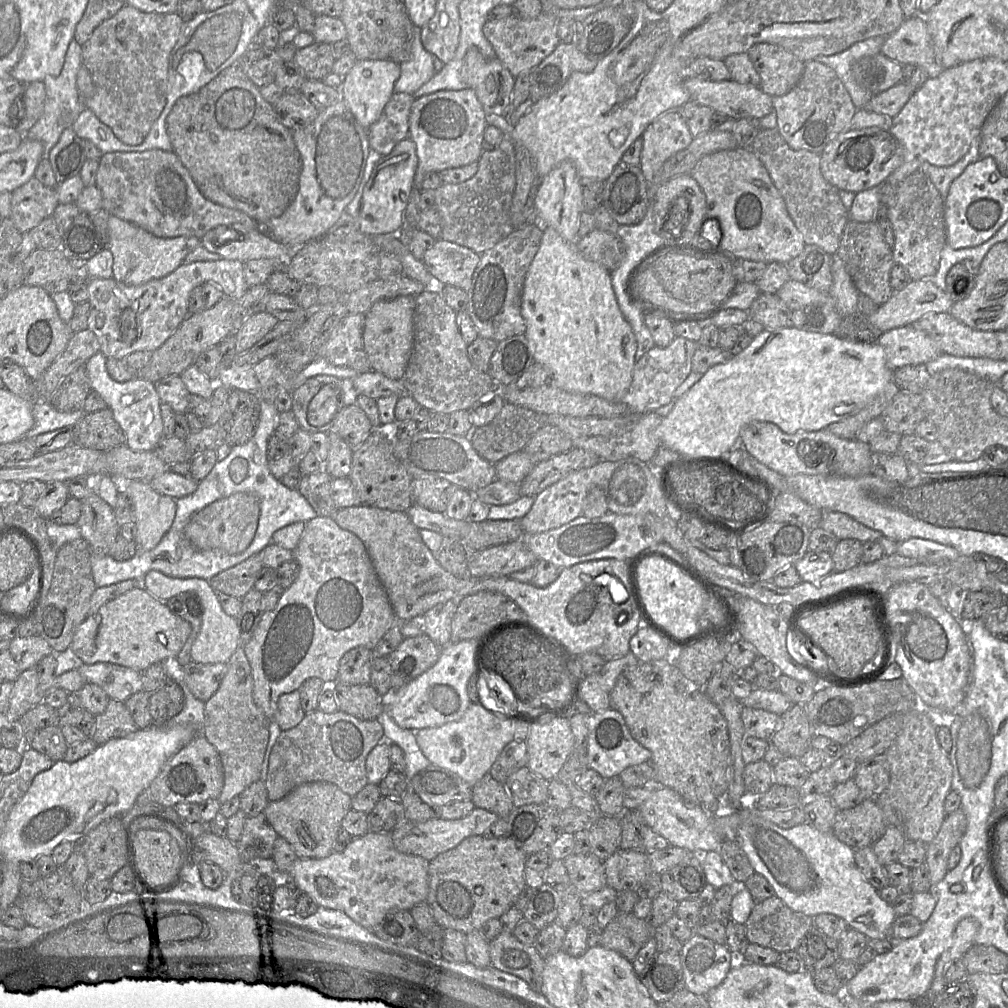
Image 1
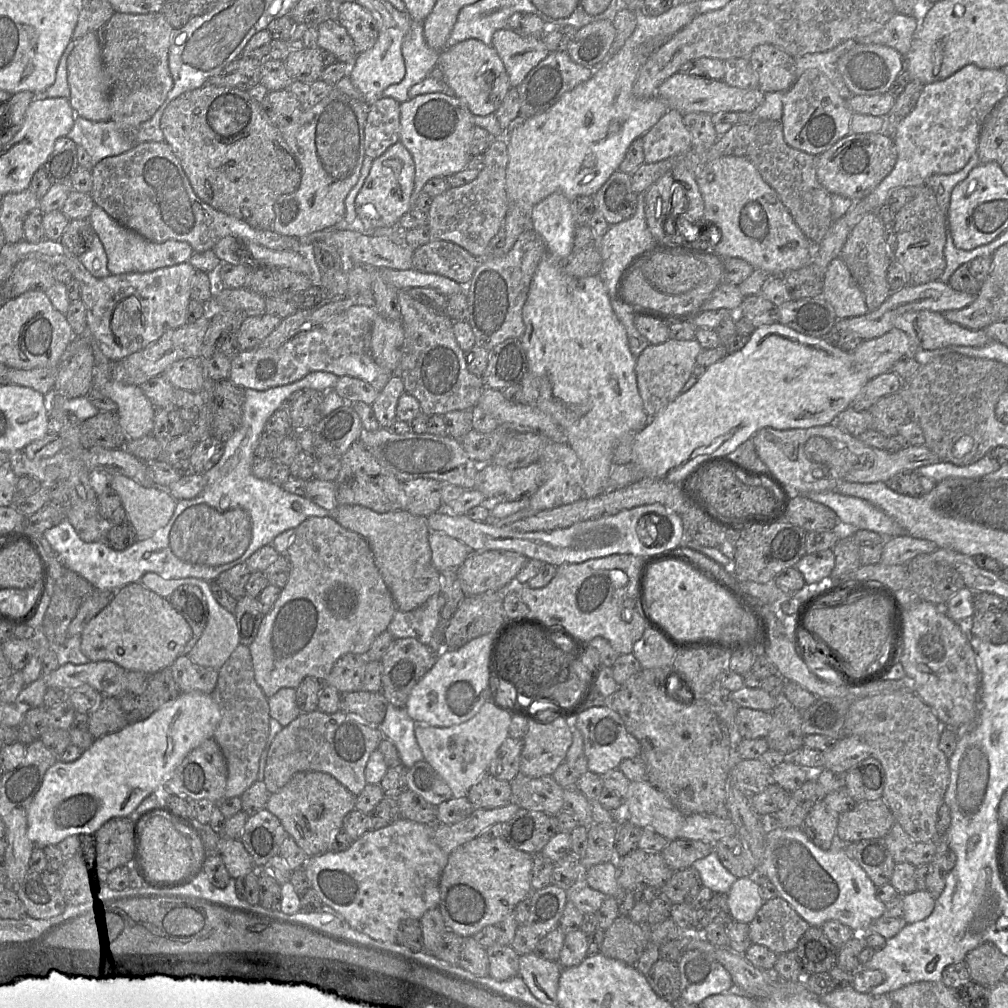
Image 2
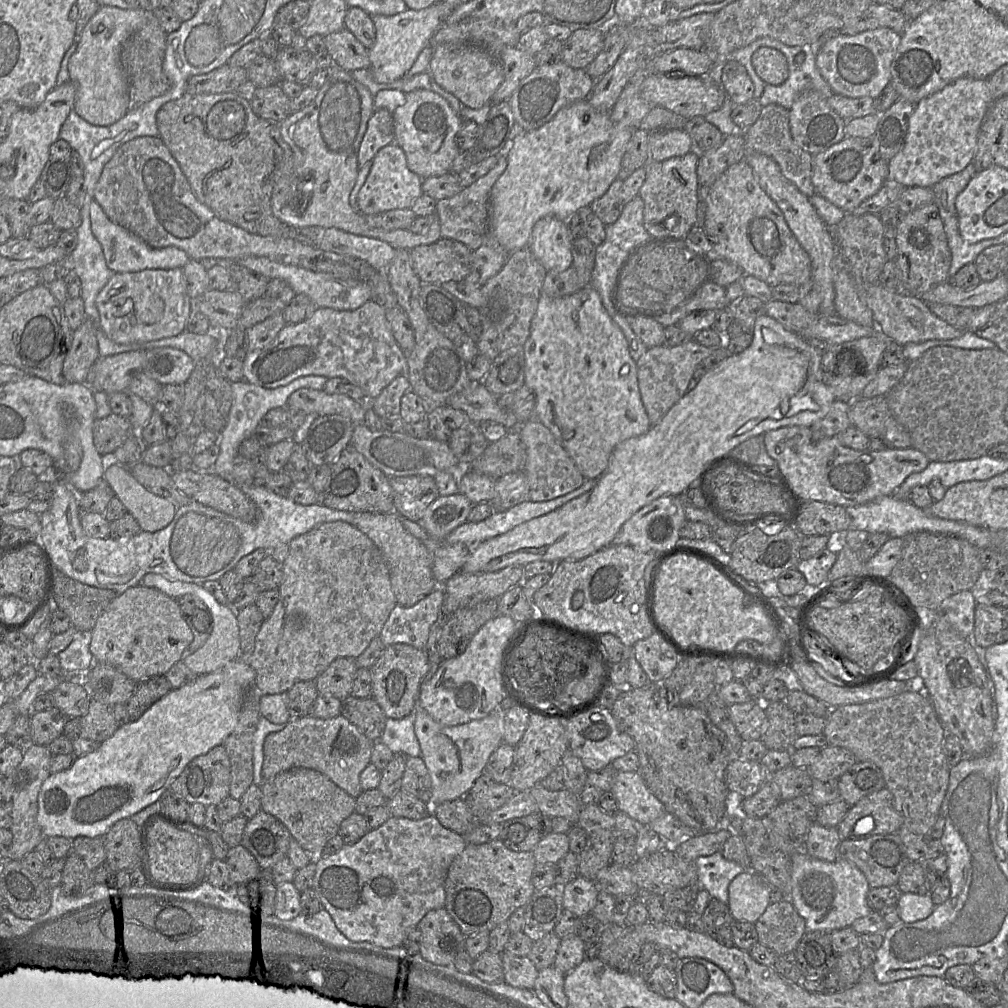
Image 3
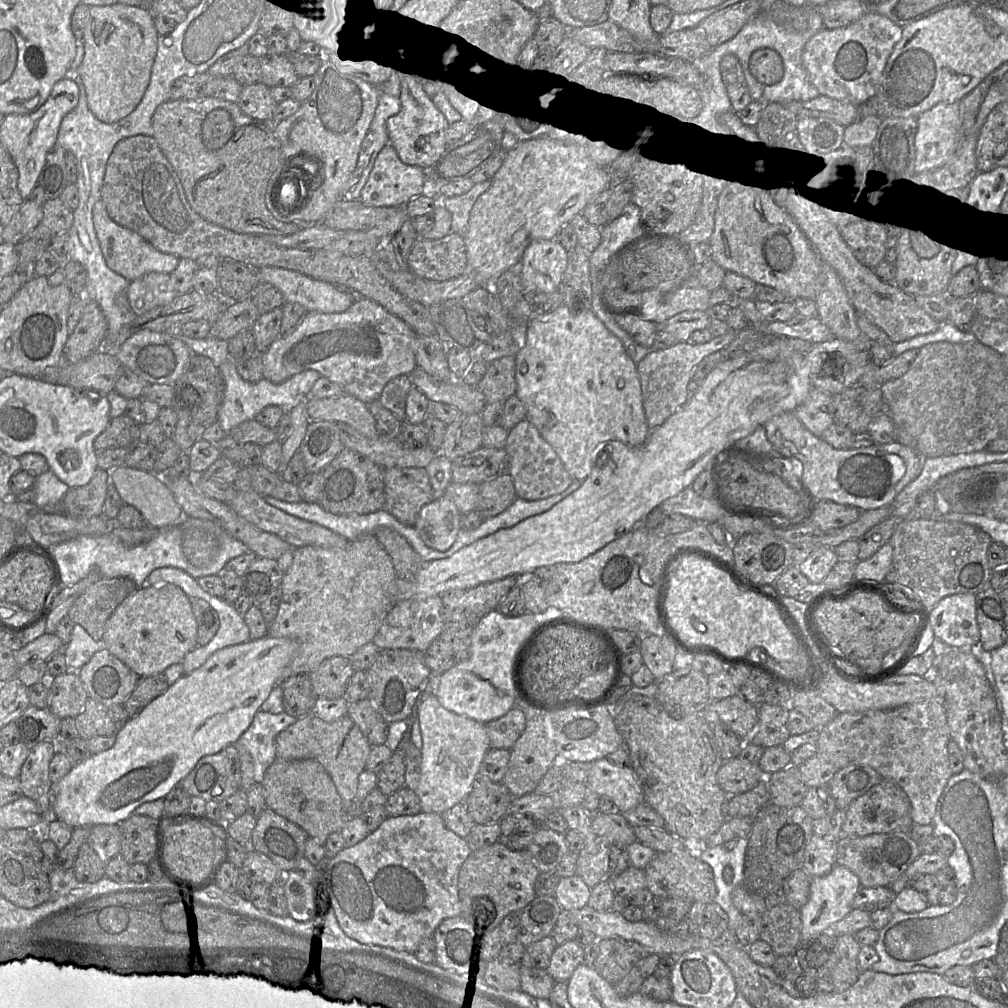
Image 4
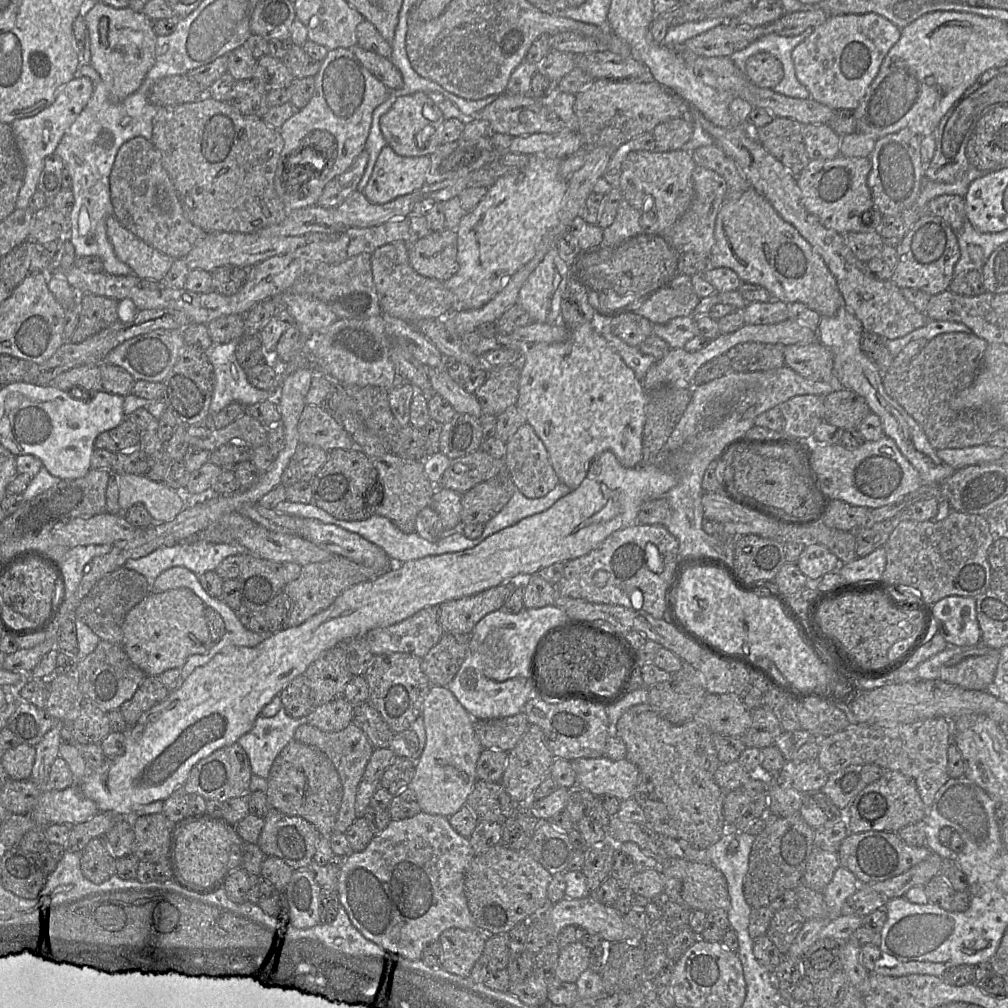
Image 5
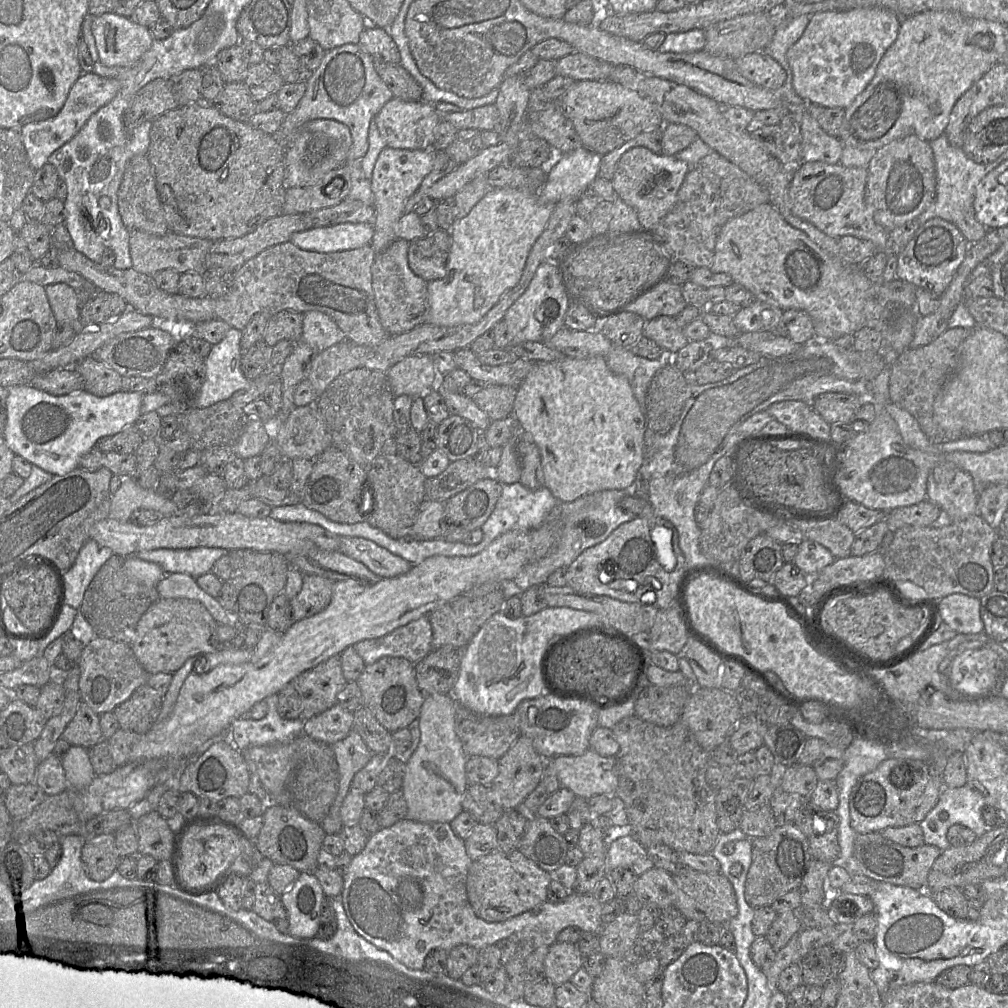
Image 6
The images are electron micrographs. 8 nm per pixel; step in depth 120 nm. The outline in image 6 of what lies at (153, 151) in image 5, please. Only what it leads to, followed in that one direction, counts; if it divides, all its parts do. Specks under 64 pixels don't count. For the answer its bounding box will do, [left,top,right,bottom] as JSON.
[117,155,169,236]

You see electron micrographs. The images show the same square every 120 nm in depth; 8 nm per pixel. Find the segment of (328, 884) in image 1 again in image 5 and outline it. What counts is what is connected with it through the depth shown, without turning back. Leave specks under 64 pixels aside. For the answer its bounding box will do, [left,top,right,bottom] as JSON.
[336,811,475,960]

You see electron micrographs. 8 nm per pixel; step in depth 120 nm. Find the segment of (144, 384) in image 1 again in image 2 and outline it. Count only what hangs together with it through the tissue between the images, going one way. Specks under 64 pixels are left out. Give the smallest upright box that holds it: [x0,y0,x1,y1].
[99,380,155,439]

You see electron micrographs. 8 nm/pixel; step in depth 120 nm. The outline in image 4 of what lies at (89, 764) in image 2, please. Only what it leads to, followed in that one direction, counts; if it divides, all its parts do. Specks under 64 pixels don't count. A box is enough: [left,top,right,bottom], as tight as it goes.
[52,635,300,828]

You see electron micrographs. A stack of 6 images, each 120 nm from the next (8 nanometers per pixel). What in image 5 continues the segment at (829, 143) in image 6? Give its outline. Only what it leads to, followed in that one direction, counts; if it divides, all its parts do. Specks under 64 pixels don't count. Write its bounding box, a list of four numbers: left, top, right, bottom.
[802,124,841,160]

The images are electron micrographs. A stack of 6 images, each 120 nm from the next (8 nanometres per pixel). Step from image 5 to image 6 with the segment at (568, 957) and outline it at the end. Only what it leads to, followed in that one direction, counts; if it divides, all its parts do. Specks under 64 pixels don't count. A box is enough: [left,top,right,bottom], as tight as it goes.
[545,942,583,986]

